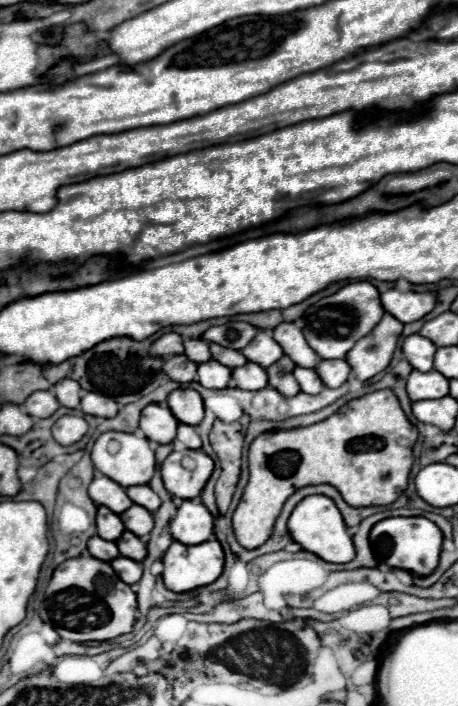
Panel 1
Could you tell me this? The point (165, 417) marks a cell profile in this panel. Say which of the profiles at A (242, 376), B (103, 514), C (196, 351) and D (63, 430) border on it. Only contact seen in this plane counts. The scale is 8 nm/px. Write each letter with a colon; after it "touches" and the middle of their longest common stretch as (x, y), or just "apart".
A: apart
B: apart
C: apart
D: apart

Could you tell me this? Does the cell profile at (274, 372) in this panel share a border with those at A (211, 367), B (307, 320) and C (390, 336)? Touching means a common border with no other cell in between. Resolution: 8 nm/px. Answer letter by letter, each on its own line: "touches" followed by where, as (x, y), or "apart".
A: apart
B: apart
C: apart

